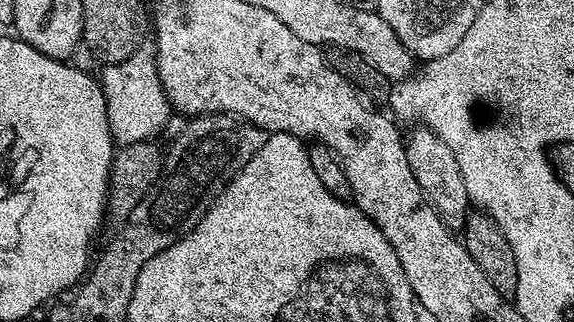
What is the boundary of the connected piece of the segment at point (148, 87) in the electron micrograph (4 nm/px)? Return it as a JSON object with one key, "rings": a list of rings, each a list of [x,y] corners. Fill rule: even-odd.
{"rings":[[[144,45],[123,63],[108,65],[103,71],[101,86],[108,109],[108,127],[114,142],[122,146],[156,138],[171,115],[169,100],[161,90],[156,52]]]}

